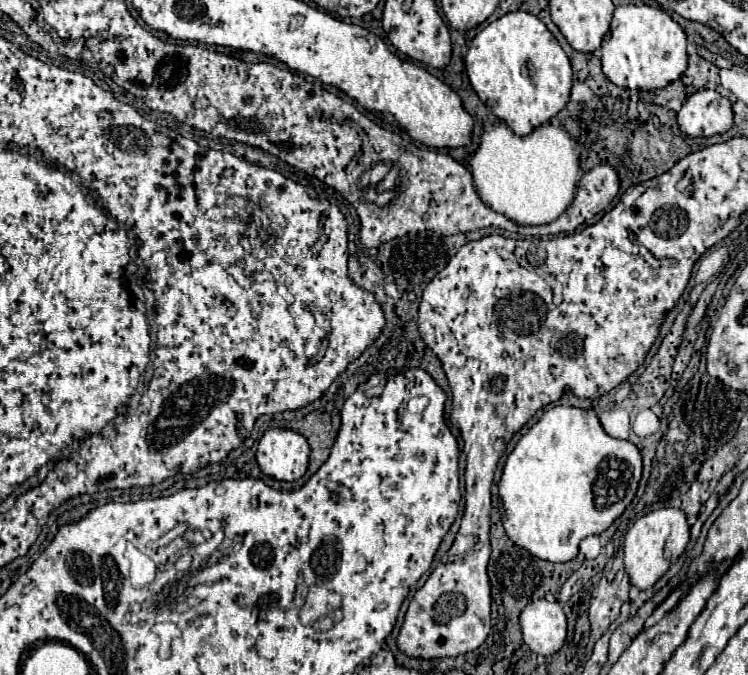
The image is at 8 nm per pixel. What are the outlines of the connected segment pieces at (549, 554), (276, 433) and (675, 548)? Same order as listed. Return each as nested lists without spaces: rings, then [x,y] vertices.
[[[556,405],[530,427],[508,455],[498,483],[504,507],[506,535],[534,557],[564,563],[578,555],[578,545],[590,535],[606,531],[632,503],[642,477],[642,455],[638,447],[624,439],[610,437],[592,409]]]
[[[270,427],[256,451],[260,469],[278,481],[296,481],[308,469],[308,441],[298,431]]]
[[[658,509],[638,519],[624,537],[624,567],[630,583],[638,591],[652,587],[670,569],[670,565],[678,561],[688,541],[690,525],[686,523],[686,515],[680,509]]]

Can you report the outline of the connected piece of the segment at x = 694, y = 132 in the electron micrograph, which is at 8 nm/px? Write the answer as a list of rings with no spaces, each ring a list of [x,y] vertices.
[[[696,91],[678,111],[678,125],[690,137],[710,137],[732,127],[732,105],[718,91]]]

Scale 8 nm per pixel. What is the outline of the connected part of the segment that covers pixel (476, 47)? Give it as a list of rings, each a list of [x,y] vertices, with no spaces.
[[[512,11],[488,23],[470,43],[466,71],[484,105],[516,135],[528,135],[570,101],[570,61],[546,25],[526,11]]]

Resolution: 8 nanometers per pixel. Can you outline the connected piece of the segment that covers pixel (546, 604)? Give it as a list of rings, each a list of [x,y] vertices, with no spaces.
[[[538,599],[524,607],[520,615],[520,627],[524,635],[524,643],[538,655],[552,655],[556,653],[568,633],[566,615],[562,607],[554,601]]]

